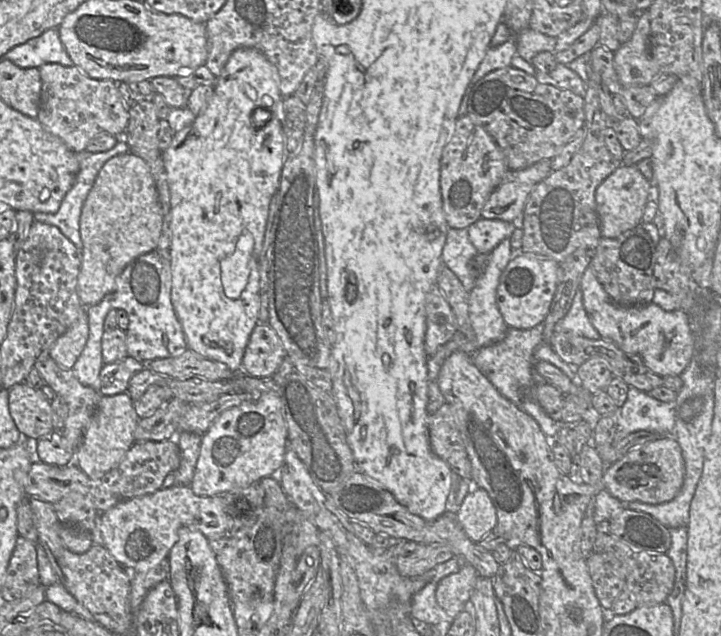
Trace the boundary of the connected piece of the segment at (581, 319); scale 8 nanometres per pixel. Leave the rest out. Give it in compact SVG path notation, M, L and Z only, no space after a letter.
M580 289L577 290L567 314L555 325L554 333L576 334L592 340L602 338L586 313Z

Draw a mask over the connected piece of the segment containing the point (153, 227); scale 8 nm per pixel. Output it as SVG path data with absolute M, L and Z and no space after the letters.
M128 151L102 166L80 216L82 263L77 294L84 307L98 304L115 290L115 279L138 256L155 250L163 230L163 211L148 164Z

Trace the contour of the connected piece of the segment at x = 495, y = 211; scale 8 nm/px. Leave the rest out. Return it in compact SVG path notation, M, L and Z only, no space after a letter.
M544 159L524 169L510 170L483 206L482 218L518 221L531 191L551 172L550 161Z

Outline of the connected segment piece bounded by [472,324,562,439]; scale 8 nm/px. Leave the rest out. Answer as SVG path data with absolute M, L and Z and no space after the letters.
M542 324L525 330L509 328L500 342L482 347L472 357L474 365L494 387L505 398L531 416L549 439L554 439L562 423L555 422L538 404L522 396L524 387L535 384L533 379L534 353L542 343L544 343Z

